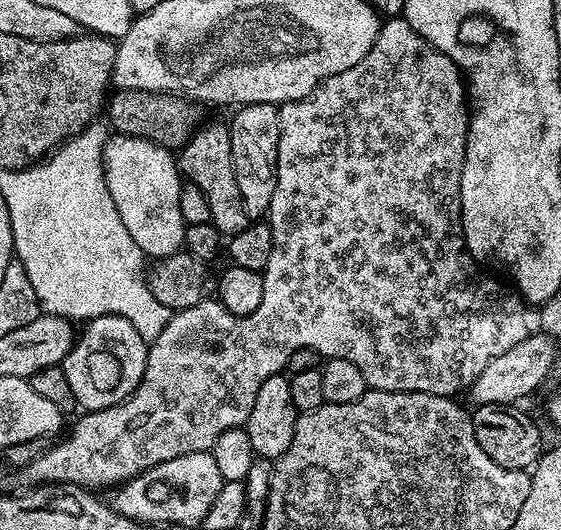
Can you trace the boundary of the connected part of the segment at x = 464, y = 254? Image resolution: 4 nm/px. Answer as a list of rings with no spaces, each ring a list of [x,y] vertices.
[[[391,16],[380,25],[379,35],[369,52],[353,68],[337,72],[337,76],[323,79],[313,93],[301,100],[284,102],[279,106],[279,143],[277,144],[277,188],[273,188],[269,221],[273,232],[273,252],[267,269],[262,271],[265,296],[257,312],[242,318],[231,314],[214,297],[172,313],[169,324],[150,342],[147,348],[147,367],[137,388],[126,400],[104,410],[84,413],[75,422],[67,439],[42,451],[29,466],[29,472],[39,484],[67,483],[90,488],[99,492],[102,486],[118,487],[130,482],[138,474],[177,456],[192,454],[198,450],[211,452],[214,442],[229,429],[246,427],[249,412],[253,412],[253,400],[257,391],[269,376],[284,373],[289,356],[298,350],[315,350],[324,359],[349,360],[361,368],[368,387],[373,390],[412,390],[430,394],[458,395],[458,390],[469,388],[481,368],[489,364],[501,352],[509,352],[513,344],[521,344],[533,326],[527,323],[528,303],[510,285],[502,286],[495,278],[483,274],[484,267],[468,252],[463,239],[463,213],[461,212],[461,172],[467,147],[467,123],[469,98],[465,93],[465,79],[453,60],[435,46],[431,46],[401,16]]]

